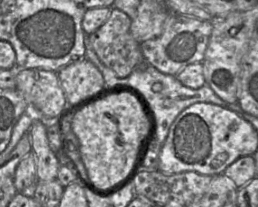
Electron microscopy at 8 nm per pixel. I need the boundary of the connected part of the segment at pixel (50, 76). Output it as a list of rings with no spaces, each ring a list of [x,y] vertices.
[[[20,69],[16,77],[16,90],[48,118],[63,120],[74,111],[74,105],[68,104],[54,71]]]

